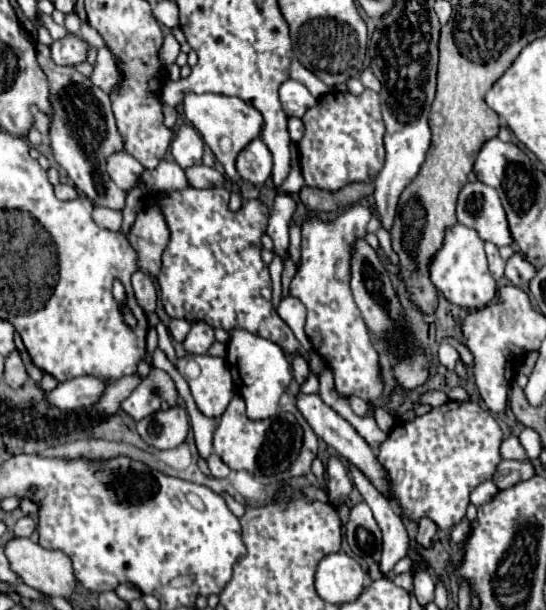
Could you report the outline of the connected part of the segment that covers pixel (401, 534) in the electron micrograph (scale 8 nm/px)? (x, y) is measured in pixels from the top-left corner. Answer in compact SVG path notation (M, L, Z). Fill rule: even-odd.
M351 468L353 482L357 490L361 492L363 500L373 510L373 518L377 520L379 528L383 530L383 558L381 558L381 572L387 574L397 560L401 560L409 552L409 534L407 528L401 522L399 512L389 504L389 500L375 492L373 484L359 472L357 468Z

